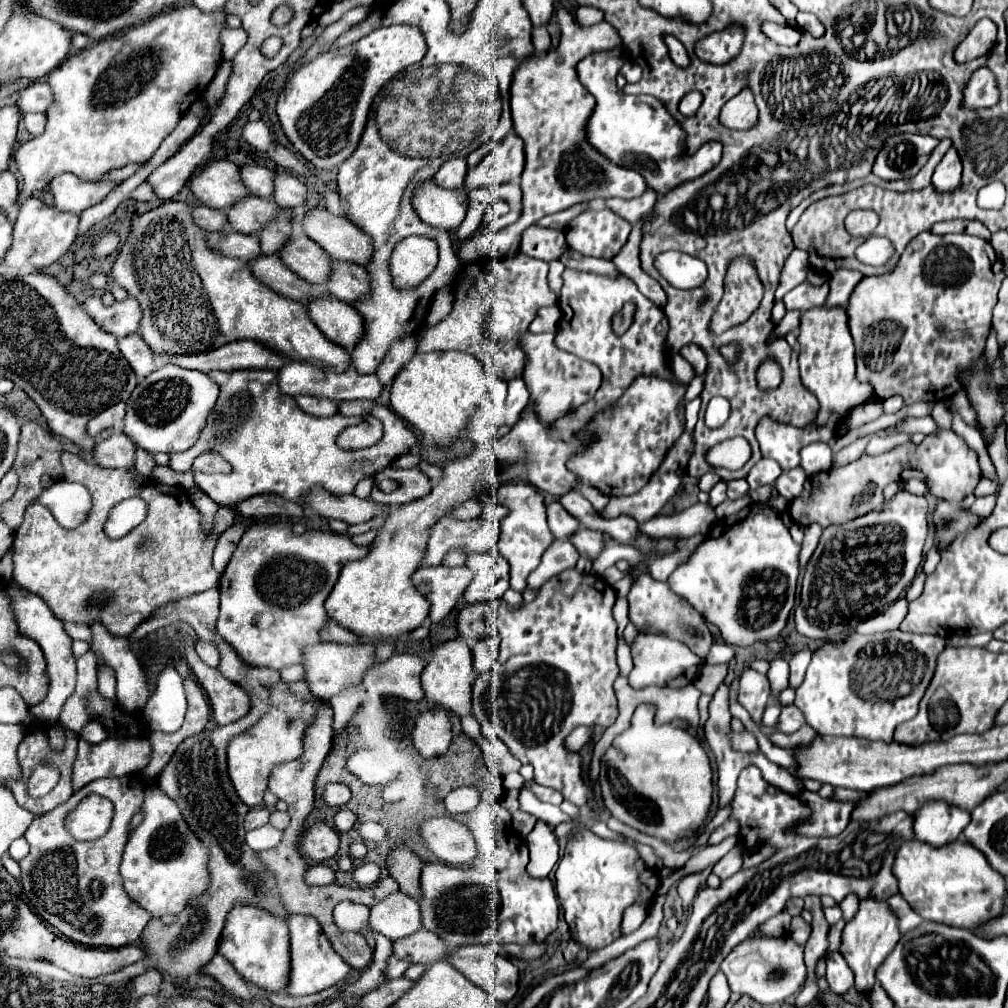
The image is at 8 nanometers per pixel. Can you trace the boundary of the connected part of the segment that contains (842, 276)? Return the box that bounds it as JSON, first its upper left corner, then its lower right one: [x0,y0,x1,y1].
[828,268,864,306]

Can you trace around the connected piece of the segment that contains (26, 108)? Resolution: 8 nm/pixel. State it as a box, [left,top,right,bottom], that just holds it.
[16,80,52,116]

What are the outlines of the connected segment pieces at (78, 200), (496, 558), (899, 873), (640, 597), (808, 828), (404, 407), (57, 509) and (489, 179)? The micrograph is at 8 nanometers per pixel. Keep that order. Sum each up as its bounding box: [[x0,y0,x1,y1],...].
[[50,174,114,214],[464,548,510,604],[892,840,1006,930],[628,574,712,658],[798,792,856,836],[390,350,498,446],[34,480,90,528],[464,132,524,190]]

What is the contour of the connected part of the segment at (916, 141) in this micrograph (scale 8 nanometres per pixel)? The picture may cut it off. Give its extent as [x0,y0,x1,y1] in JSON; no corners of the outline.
[872,134,938,180]

